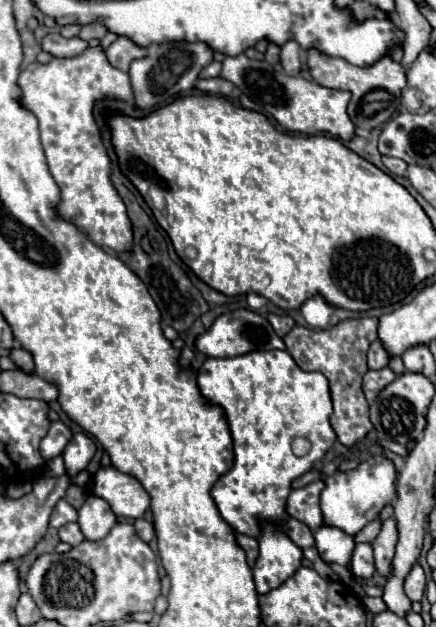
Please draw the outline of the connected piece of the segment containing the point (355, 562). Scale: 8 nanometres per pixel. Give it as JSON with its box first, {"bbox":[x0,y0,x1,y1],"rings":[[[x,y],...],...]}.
{"bbox":[350,544,376,578],"rings":[[[356,544],[350,560],[350,570],[354,572],[356,578],[370,578],[376,572],[370,544]]]}

